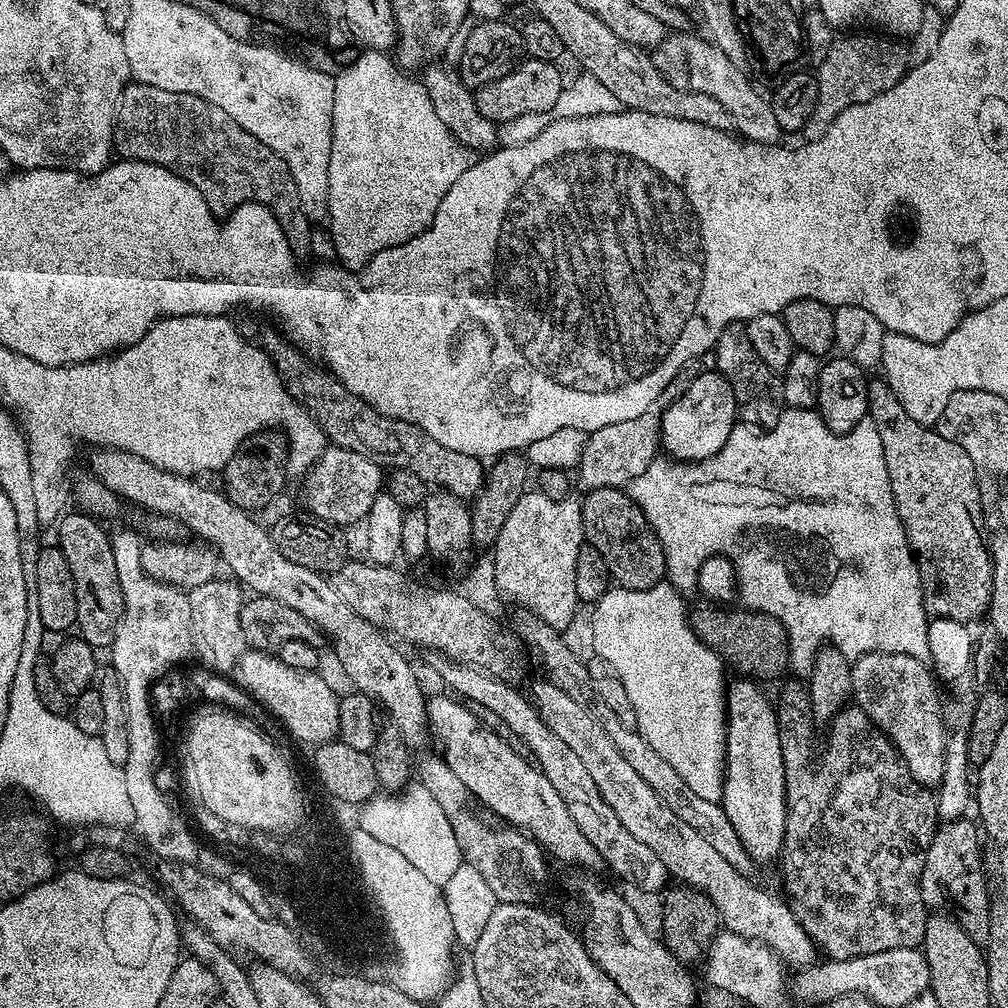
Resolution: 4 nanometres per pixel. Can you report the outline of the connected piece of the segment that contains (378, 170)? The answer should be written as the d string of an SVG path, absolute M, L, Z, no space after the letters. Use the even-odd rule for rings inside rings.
M371 50L361 51L361 56L351 61L347 66L340 69L335 77L334 86L334 118L332 119L332 145L330 146L330 198L328 199L328 214L326 225L332 231L332 248L336 251L335 259L343 267L359 270L368 263L374 254L386 250L390 246L398 246L426 230L430 222L434 222L434 214L438 206L442 206L442 198L446 198L446 190L458 182L458 178L464 173L470 163L469 149L452 137L450 130L442 126L442 118L434 114L434 106L428 97L423 83L419 79L411 80L411 75L405 74L398 67L391 55Z

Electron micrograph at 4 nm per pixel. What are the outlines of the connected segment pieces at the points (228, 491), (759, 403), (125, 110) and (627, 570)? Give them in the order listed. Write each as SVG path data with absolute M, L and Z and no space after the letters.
M269 430L246 438L240 443L230 462L226 462L222 470L223 476L222 491L230 502L243 508L247 513L259 513L271 499L285 491L284 483L290 480L288 437L283 431Z
M735 327L726 329L716 340L715 356L715 371L721 372L726 382L730 382L730 390L734 390L737 417L748 426L759 426L764 430L772 428L786 407L781 377L754 354L754 346L750 346L748 337Z
M129 82L124 87L120 106L116 109L114 148L121 157L160 164L178 174L200 191L209 208L217 214L231 213L238 204L265 204L274 214L274 218L278 218L293 252L297 254L303 254L312 244L312 232L308 229L311 228L310 221L302 210L298 189L294 187L294 178L290 178L286 162L282 162L282 158L278 158L274 150L258 142L254 134L242 130L242 126L238 126L238 122L234 122L234 118L226 114L226 110L214 106L214 102L206 102L206 98Z
M621 488L589 489L581 501L585 541L606 561L609 577L617 587L630 590L650 589L663 581L667 573L665 554L652 533L648 519L632 497Z

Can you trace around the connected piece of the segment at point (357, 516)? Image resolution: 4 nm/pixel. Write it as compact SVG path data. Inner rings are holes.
M328 446L314 461L303 477L304 504L313 512L317 521L333 526L345 526L355 520L363 521L368 515L374 498L381 495L385 473L376 461L354 450Z

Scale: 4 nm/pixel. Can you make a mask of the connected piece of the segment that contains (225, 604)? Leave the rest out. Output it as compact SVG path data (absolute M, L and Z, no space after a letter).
M217 578L202 582L202 586L187 589L192 623L192 651L203 667L228 674L239 665L244 652L249 651L246 634L242 634L242 606L246 596L235 579Z

